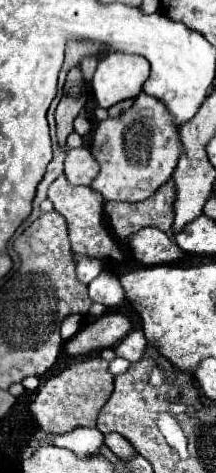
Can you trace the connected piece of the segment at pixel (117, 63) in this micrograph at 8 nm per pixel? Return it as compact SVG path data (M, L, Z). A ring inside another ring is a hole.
M108 53L98 61L92 77L92 91L100 107L108 109L124 99L134 99L148 79L150 65L140 55Z

